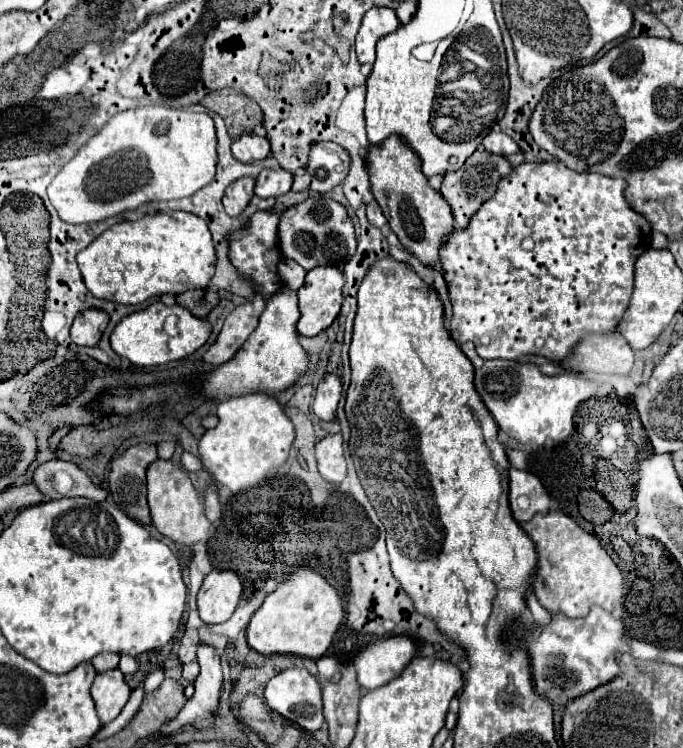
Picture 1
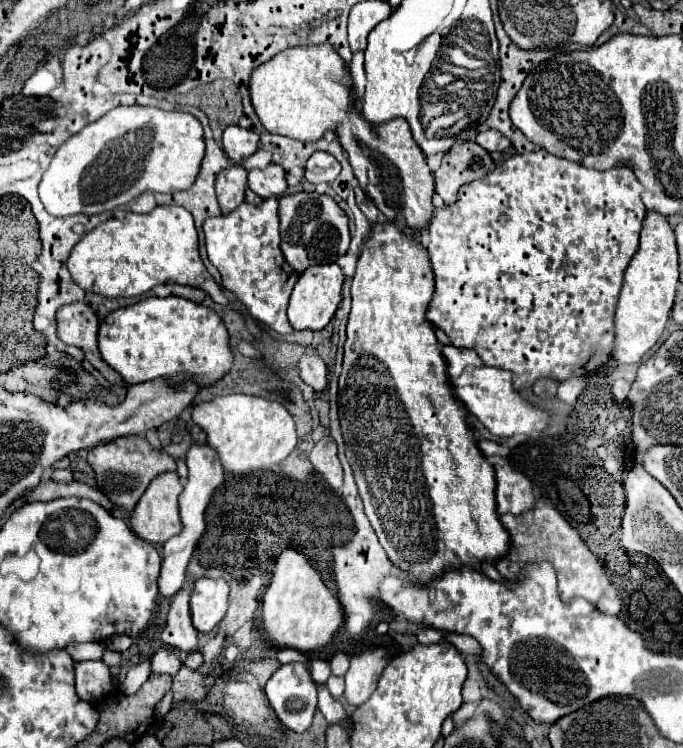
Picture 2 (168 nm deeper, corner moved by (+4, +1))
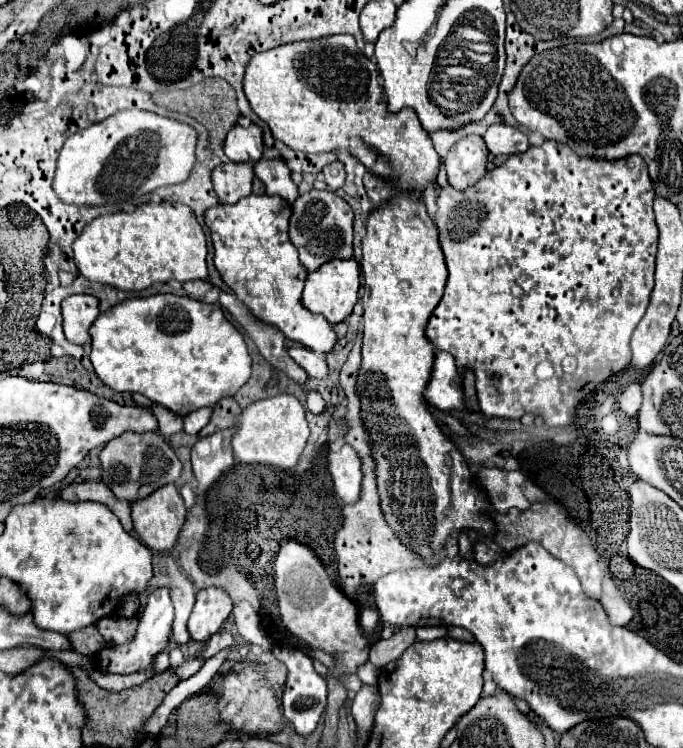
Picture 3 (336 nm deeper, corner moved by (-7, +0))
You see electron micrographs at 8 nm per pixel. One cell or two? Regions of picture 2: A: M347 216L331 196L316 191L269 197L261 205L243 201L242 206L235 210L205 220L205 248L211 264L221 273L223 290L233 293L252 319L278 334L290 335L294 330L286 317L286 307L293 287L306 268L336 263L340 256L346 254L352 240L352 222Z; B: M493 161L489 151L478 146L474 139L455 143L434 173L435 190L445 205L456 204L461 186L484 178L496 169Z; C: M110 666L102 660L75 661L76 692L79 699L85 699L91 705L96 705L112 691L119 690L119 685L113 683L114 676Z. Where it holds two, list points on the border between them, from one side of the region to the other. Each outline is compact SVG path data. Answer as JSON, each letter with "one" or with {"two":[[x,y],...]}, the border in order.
{"A":{"two":[[279,198],[277,200],[279,247],[284,259],[299,273]]},"B":"one","C":"one"}

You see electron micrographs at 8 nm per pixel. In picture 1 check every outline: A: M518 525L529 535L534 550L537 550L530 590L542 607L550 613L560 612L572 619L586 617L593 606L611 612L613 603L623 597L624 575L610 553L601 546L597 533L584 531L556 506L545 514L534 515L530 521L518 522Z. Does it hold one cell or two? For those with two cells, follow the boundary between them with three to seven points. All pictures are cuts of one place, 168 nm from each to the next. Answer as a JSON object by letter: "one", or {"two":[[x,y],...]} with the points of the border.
{"A":"one"}

